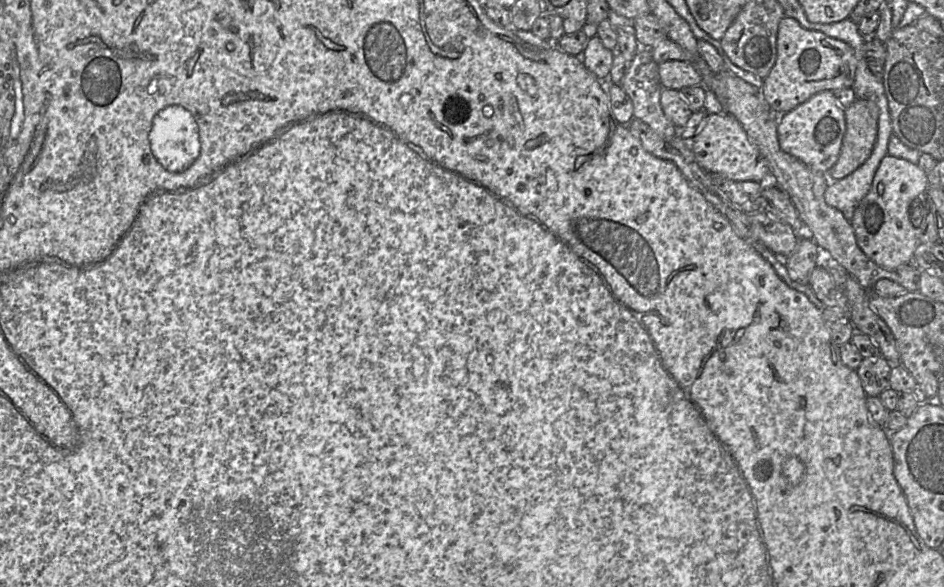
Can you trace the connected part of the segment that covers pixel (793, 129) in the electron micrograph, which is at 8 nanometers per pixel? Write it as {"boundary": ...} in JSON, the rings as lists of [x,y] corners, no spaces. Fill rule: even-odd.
{"boundary":[[[829,90],[814,94],[778,119],[777,132],[781,150],[826,174],[839,157],[845,131],[845,109],[839,105],[834,92]]]}

